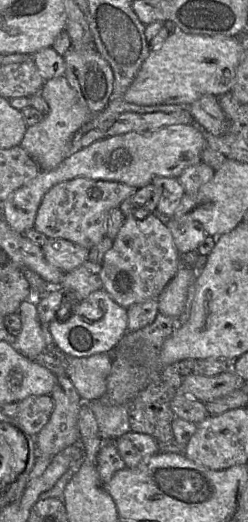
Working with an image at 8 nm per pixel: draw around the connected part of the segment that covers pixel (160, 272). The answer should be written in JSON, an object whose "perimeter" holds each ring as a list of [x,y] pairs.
{"perimeter":[[[153,213],[143,219],[126,217],[112,247],[104,256],[101,270],[103,289],[112,299],[124,308],[149,299],[158,299],[167,284],[173,279],[181,267],[181,254],[174,245],[172,234],[159,218]]]}

